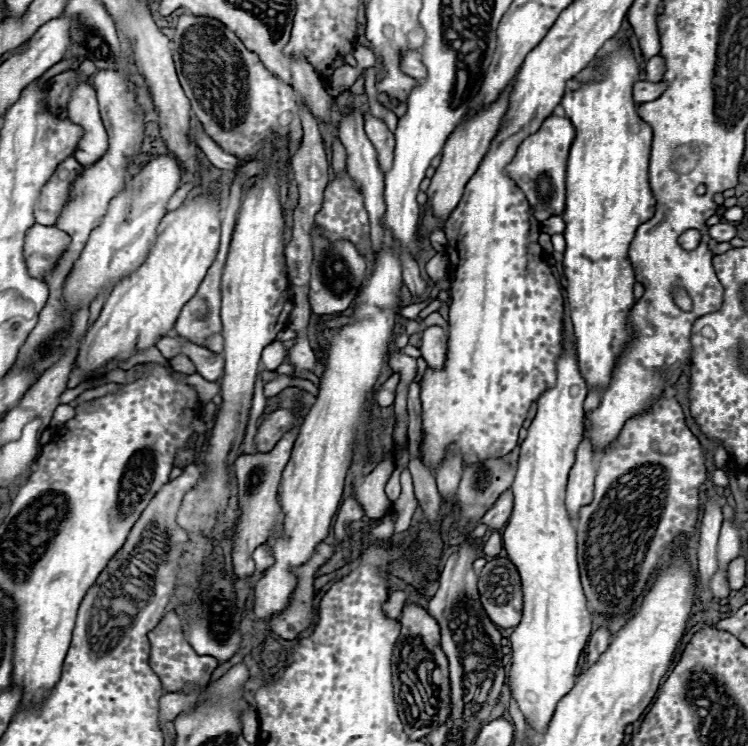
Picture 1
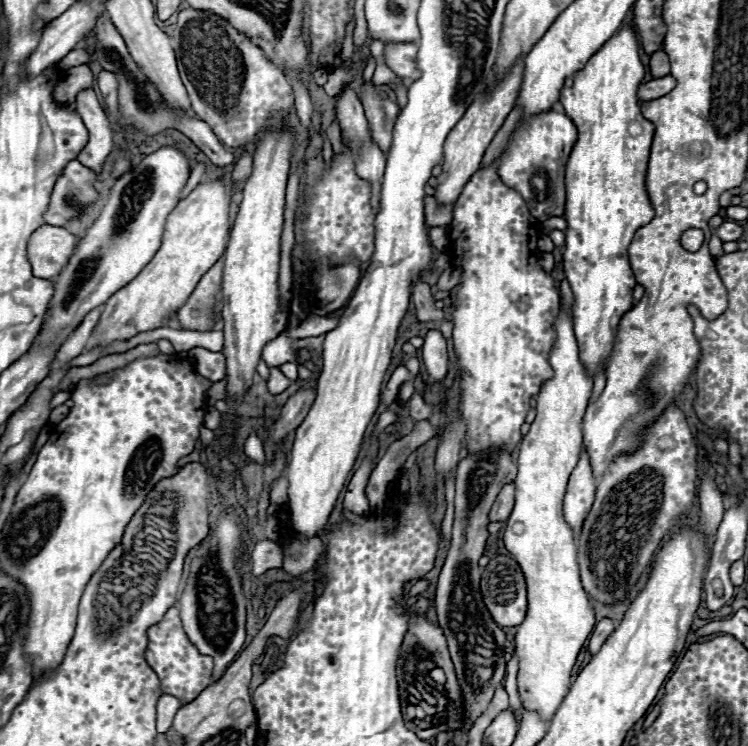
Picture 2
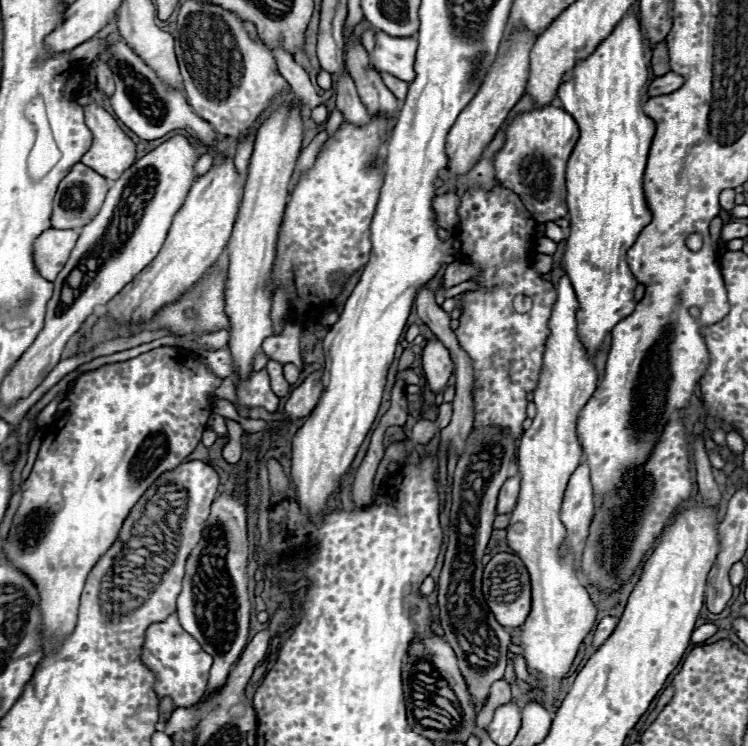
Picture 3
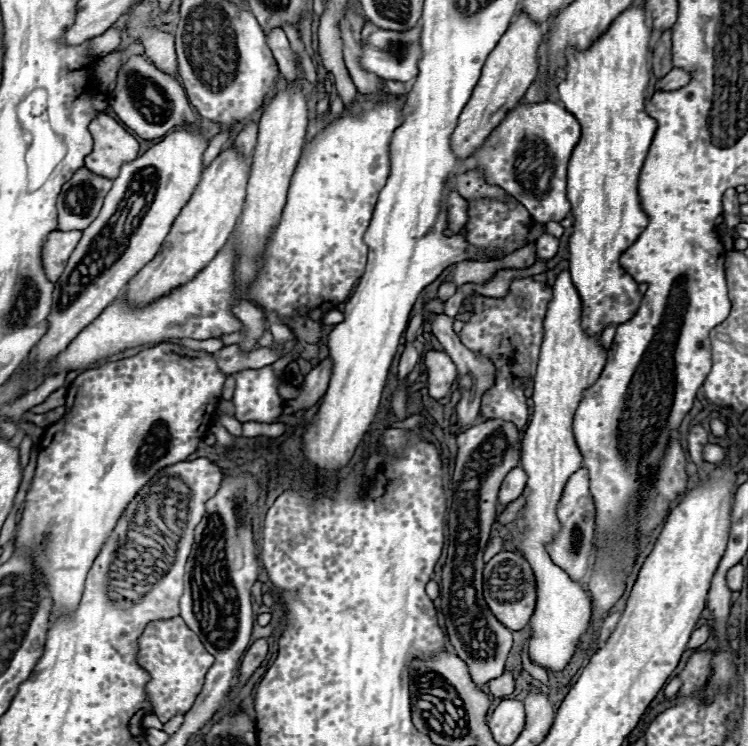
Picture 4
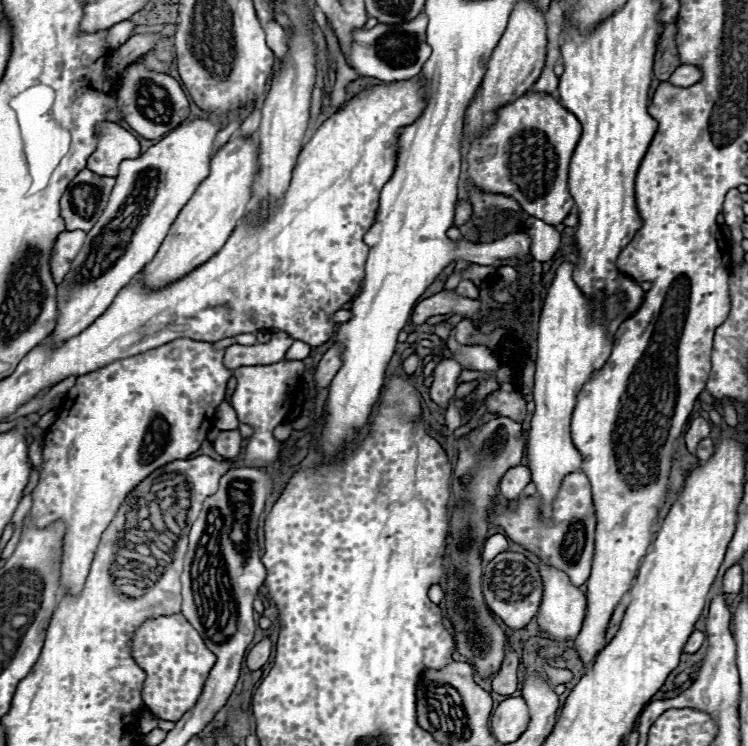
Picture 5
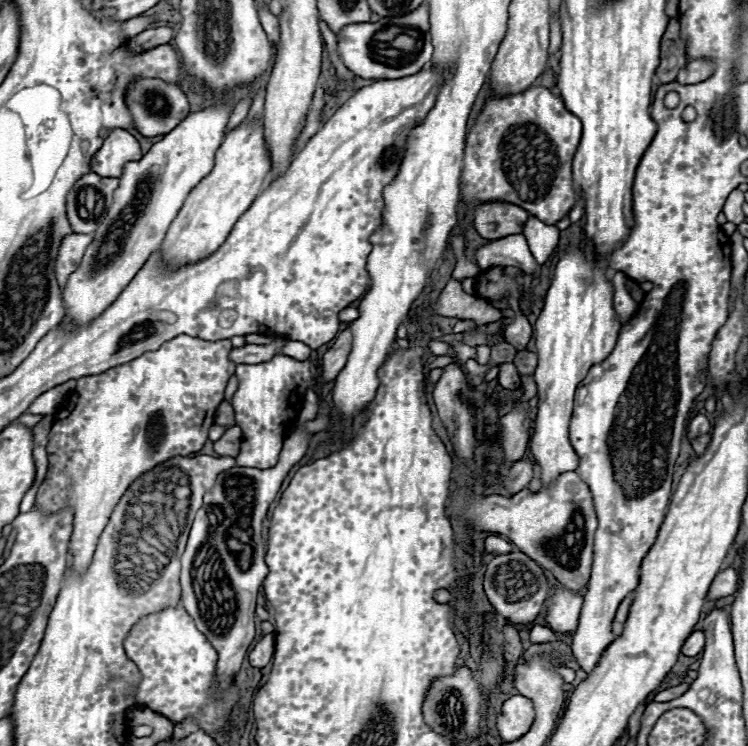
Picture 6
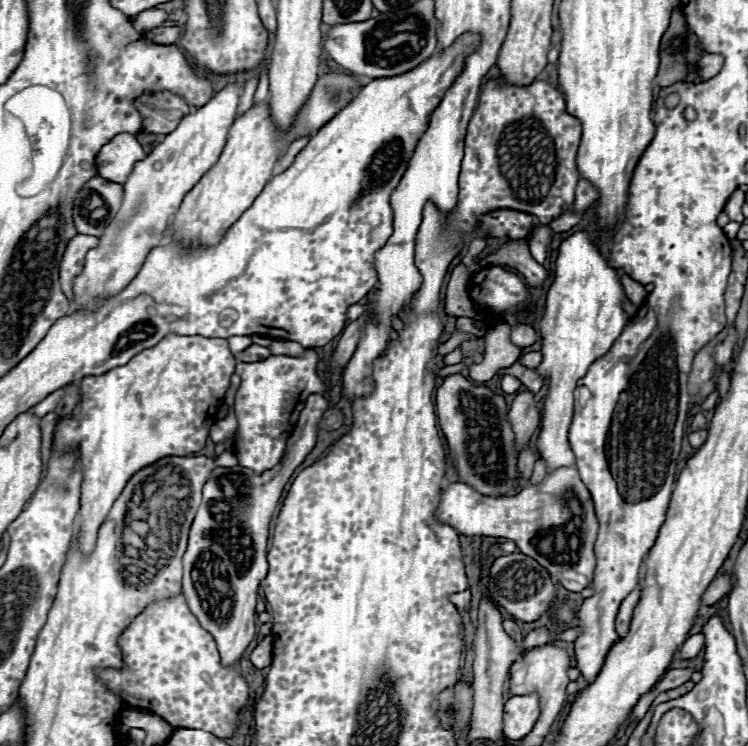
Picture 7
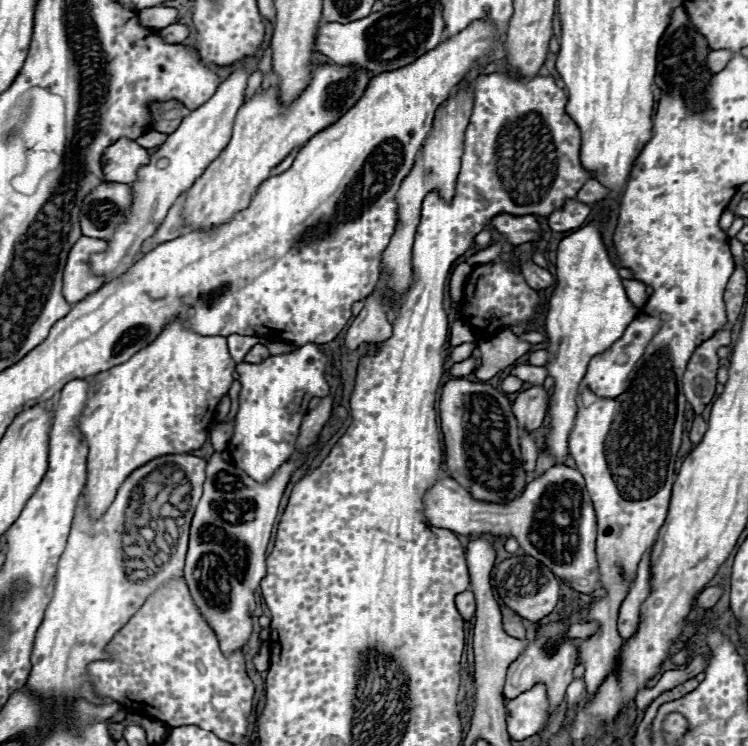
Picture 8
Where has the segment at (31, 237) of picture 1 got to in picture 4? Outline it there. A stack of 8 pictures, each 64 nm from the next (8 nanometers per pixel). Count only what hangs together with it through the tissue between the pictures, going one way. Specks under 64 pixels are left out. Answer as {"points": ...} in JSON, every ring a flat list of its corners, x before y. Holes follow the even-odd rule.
{"points":[[54,230,46,236,44,246,42,246,42,266,44,266,44,274,48,276,48,280,56,282,60,278,80,236,82,236,80,230,70,230,70,232]]}

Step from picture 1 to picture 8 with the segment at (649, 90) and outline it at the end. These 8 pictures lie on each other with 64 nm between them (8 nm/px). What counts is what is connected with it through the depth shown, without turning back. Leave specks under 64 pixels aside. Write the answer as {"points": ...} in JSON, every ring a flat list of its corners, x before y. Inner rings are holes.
{"points":[[712,50,712,52,708,54,708,72,712,72,712,74,720,72,720,70,728,64,730,56,732,56,732,54,730,54,728,50]]}

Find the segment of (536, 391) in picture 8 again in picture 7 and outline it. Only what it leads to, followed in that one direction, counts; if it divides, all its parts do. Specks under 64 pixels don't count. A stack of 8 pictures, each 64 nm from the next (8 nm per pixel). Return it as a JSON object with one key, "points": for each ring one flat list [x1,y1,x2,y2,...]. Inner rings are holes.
{"points":[[522,392,514,398,508,412,508,422,512,424,516,452,520,454,528,446,530,436,534,434,540,422,540,406,534,402,532,392]]}

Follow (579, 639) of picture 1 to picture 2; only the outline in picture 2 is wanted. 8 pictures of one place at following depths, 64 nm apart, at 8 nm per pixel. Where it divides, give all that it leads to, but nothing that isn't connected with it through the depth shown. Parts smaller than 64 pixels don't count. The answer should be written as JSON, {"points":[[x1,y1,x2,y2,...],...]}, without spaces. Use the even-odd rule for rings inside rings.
{"points":[[566,279,559,283,559,290,562,308,556,320,558,338,550,352,554,378,546,380,538,392,536,418,520,442,518,476,514,480,516,504,504,530,506,550,520,564,528,590,526,618,518,626,514,638,514,652,518,656,518,694,524,710,536,712,544,722,554,716,568,694,578,652,596,624,594,610,580,584,574,532,566,524,562,512,566,484,578,464,582,448,582,418,592,392,592,378,586,374,578,356,570,316,572,290]]}

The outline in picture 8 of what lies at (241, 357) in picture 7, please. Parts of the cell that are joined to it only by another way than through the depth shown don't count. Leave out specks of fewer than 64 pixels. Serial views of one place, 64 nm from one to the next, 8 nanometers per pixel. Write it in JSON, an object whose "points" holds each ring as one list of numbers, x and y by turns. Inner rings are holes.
{"points":[[256,344,256,346,252,346,252,348,250,348,250,352,244,356,244,360,246,360,246,362,252,362,252,364,258,364,258,362,266,360,268,356,270,356,268,348,266,348,266,346,262,346,262,344]]}

